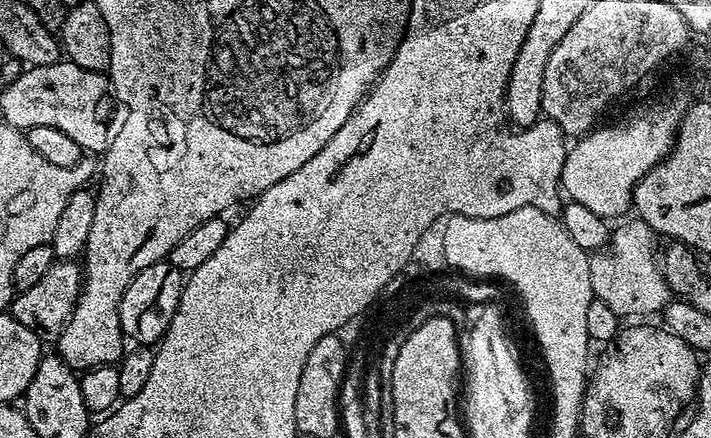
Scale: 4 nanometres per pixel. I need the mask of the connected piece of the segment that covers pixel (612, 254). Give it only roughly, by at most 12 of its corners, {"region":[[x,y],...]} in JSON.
{"region":[[644,220],[589,259],[593,295],[621,318],[667,295]]}

